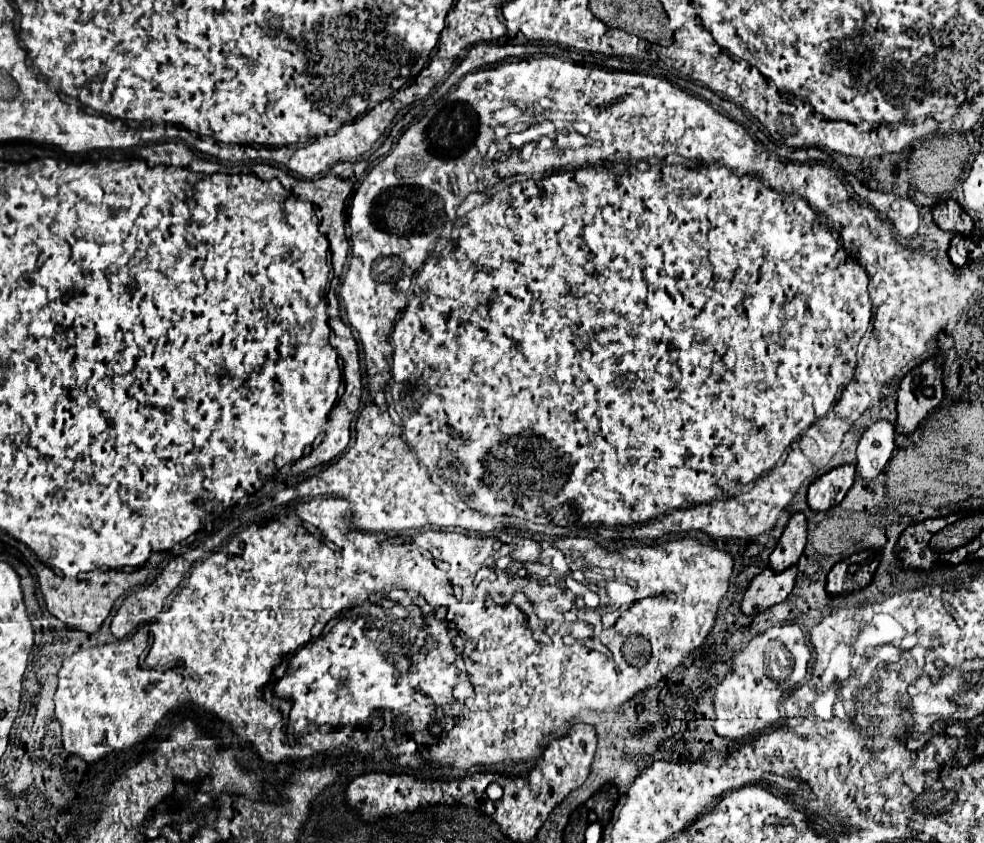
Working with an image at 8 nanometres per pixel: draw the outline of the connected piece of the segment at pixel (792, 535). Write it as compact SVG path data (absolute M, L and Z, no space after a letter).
M793 513L775 551L769 557L769 567L777 573L785 571L787 567L795 565L805 549L807 541L807 519L803 513Z

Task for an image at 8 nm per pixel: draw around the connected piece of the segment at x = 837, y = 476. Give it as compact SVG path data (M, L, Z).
M839 465L817 477L809 487L809 507L813 511L827 511L837 505L851 489L855 479L855 465Z

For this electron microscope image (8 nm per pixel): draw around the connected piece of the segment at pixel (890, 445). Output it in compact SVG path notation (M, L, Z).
M879 419L863 431L857 445L857 471L863 479L873 479L883 471L895 449L893 437L895 427L885 419Z

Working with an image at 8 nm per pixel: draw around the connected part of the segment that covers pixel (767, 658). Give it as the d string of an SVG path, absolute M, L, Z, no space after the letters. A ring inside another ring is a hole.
M795 623L771 627L753 637L747 647L735 657L725 679L721 679L715 687L715 733L729 741L739 741L749 737L751 733L759 733L761 729L775 727L781 719L777 705L787 689L785 683L805 681L809 657L811 653L805 645L805 635Z

